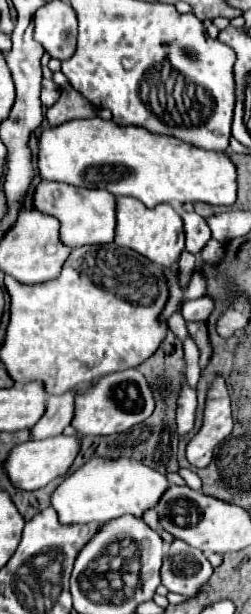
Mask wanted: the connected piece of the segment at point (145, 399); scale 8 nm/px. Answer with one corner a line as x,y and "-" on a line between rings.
137,369
117,371
101,377
93,387
81,391
75,399
75,417
73,427
81,435
113,435
131,429
137,423
143,423
155,411
155,397
151,383

